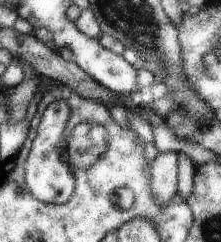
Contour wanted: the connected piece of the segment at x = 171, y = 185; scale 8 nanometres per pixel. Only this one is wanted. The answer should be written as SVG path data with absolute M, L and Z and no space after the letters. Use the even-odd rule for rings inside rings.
M166 151L159 153L150 163L153 194L163 206L167 206L167 203L170 203L170 200L178 191L176 179L178 177L177 158L177 152Z

